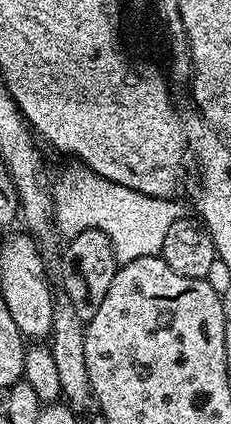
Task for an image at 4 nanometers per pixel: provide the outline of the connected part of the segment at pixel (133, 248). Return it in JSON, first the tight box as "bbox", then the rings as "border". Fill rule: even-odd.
{"bbox":[52,163,184,265],"border":[[[70,163],[59,177],[55,176],[52,192],[57,232],[69,239],[80,235],[80,231],[104,231],[112,243],[112,251],[119,265],[127,265],[132,259],[159,256],[172,223],[184,217],[184,211],[177,205],[177,200],[149,197],[132,187],[112,183],[81,163]]]}

